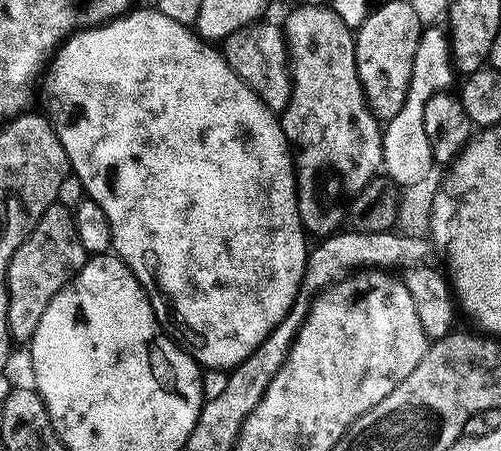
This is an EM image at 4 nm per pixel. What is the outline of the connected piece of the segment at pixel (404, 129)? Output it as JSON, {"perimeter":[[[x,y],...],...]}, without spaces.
{"perimeter":[[[427,25],[416,48],[416,60],[412,64],[412,80],[404,108],[385,123],[382,132],[382,170],[385,177],[398,188],[420,185],[431,177],[430,169],[436,166],[428,136],[424,133],[424,104],[439,93],[442,78],[455,77],[456,71],[450,56],[450,39],[441,25]]]}

